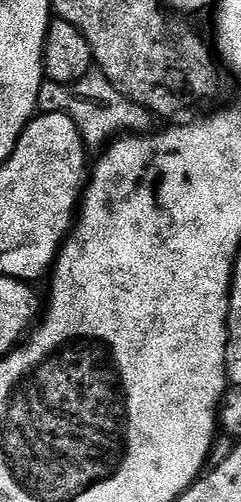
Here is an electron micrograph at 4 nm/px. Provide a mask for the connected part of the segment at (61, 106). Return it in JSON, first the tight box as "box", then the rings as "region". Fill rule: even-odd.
{"box":[37,69,154,146],"region":[[[97,69],[89,70],[87,75],[72,84],[44,82],[40,87],[37,110],[40,113],[66,114],[89,146],[103,146],[119,135],[143,135],[153,128],[154,122],[148,109],[126,100]]]}

